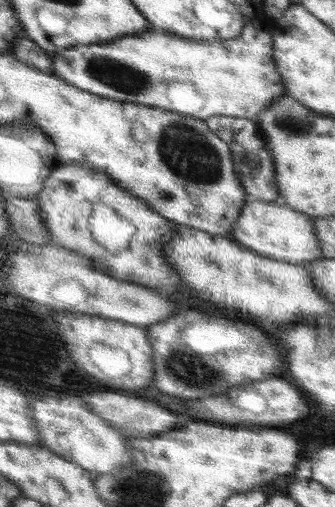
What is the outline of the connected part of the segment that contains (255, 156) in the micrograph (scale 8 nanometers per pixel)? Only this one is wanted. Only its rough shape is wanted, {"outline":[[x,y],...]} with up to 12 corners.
{"outline":[[210,117],[249,201],[278,202],[274,158],[247,118]]}

